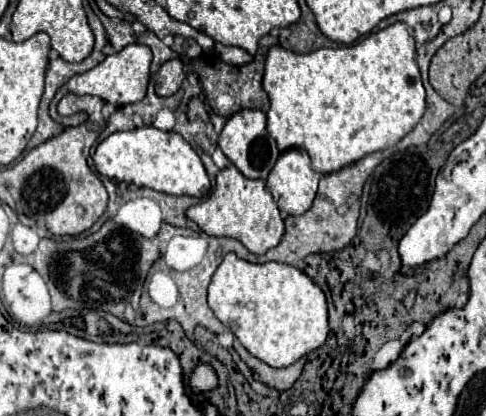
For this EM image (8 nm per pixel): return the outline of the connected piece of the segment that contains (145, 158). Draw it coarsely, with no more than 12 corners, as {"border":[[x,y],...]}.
{"border":[[113,132],[93,154],[101,176],[173,196],[211,190],[177,132]]}

